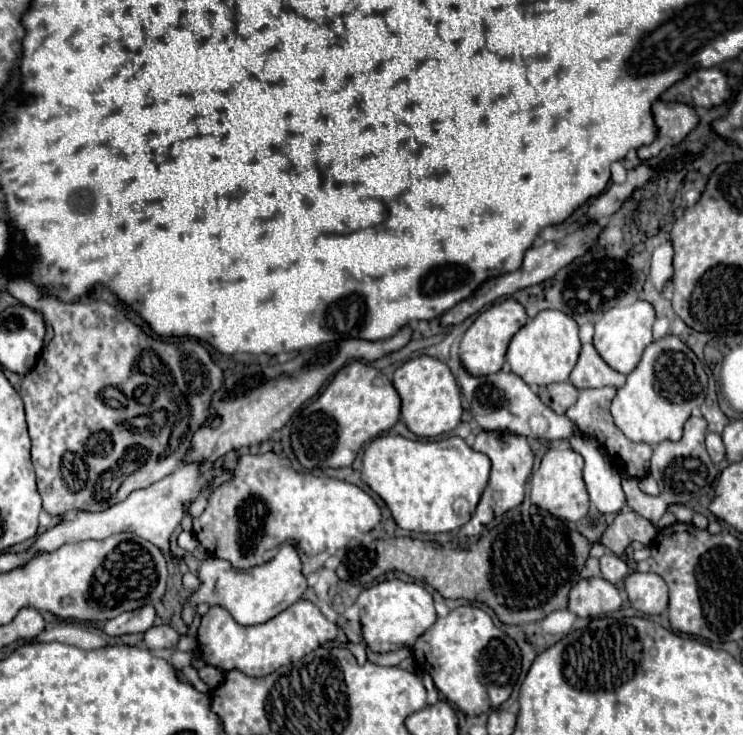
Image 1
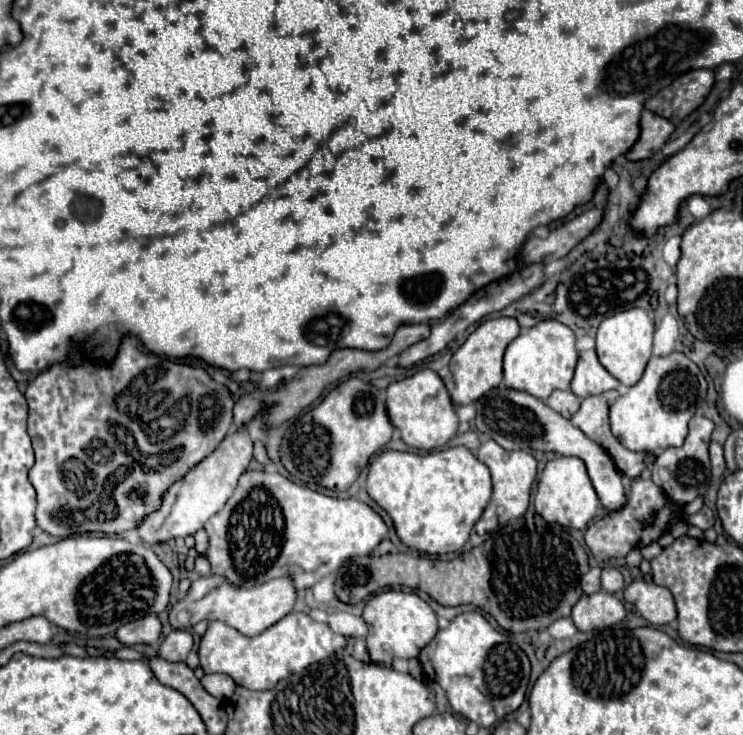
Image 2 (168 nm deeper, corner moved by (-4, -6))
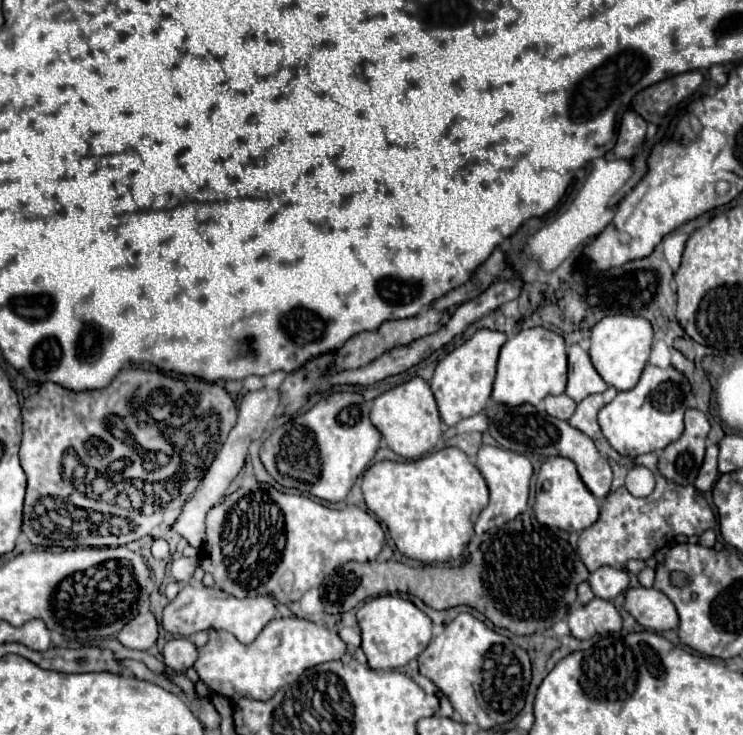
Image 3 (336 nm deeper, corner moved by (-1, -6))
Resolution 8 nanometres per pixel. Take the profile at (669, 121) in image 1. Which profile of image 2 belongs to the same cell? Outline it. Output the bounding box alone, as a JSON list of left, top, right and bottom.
[627,109,675,161]

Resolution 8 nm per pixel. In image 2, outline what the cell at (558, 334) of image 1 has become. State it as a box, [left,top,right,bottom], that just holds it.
[503,319,577,399]

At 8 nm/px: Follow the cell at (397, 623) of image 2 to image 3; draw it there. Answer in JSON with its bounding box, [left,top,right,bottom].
[358,595,432,669]

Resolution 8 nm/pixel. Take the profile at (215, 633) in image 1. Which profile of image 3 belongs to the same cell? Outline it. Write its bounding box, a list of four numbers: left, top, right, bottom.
[194,585,346,701]

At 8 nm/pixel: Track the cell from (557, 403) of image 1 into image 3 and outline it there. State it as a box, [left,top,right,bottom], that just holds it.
[544,395,576,419]

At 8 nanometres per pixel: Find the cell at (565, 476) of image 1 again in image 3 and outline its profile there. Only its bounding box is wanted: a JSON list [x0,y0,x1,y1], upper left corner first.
[534,457,598,531]

